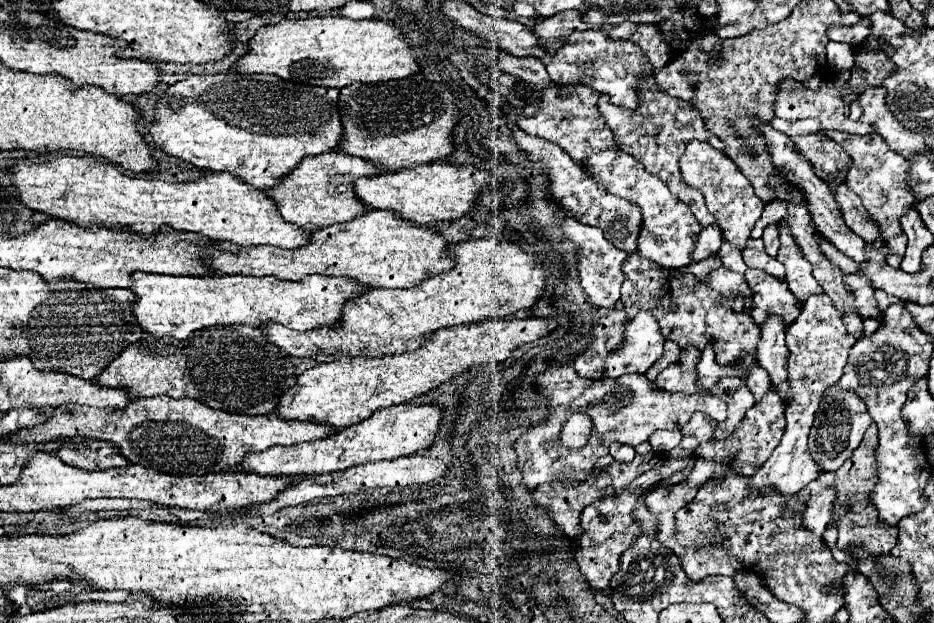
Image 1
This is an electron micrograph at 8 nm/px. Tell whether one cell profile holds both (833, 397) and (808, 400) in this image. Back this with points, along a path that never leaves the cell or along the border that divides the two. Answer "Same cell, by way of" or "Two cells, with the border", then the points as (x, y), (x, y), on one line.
Two cells, with the border (812, 455), (809, 447), (809, 433), (814, 423), (816, 410), (820, 405), (821, 395), (823, 395), (824, 390), (829, 385), (837, 385)

